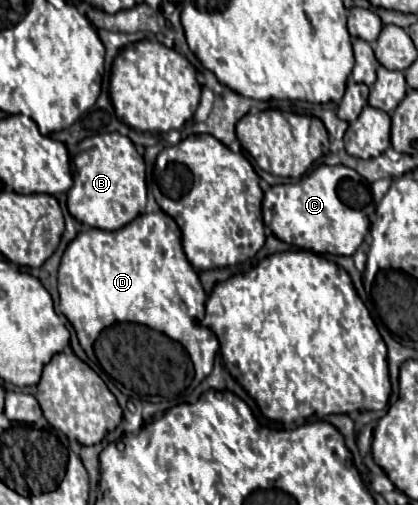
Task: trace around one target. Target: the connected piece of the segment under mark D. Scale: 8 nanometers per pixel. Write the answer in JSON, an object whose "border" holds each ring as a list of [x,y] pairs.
{"border":[[[153,212],[153,214],[141,214],[141,218],[137,216],[133,222],[129,222],[127,226],[123,226],[121,230],[115,232],[107,232],[107,230],[99,230],[99,228],[91,228],[87,232],[81,232],[65,250],[63,258],[58,269],[58,292],[60,298],[59,311],[55,312],[62,318],[66,319],[62,322],[71,322],[81,348],[95,360],[93,354],[93,342],[97,338],[97,334],[111,326],[113,322],[139,322],[145,324],[149,328],[155,328],[163,334],[167,334],[169,338],[181,342],[185,346],[185,340],[193,340],[193,356],[197,356],[197,364],[193,364],[197,368],[197,376],[193,380],[193,384],[185,390],[186,396],[202,382],[213,370],[216,354],[220,350],[219,341],[213,331],[201,325],[201,321],[205,317],[205,305],[207,294],[203,290],[197,272],[193,270],[193,266],[187,262],[183,248],[181,248],[181,232],[175,224],[175,220],[171,216],[167,216],[165,212]]]}

